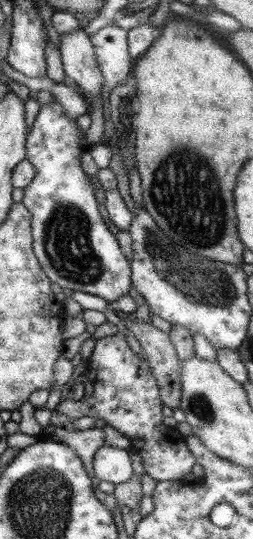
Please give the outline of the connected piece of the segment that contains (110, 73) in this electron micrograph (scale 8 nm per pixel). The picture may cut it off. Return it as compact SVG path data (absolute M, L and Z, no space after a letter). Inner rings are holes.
M113 24L106 25L89 39L104 79L104 96L108 96L110 89L131 72L133 60L127 52L127 31Z

